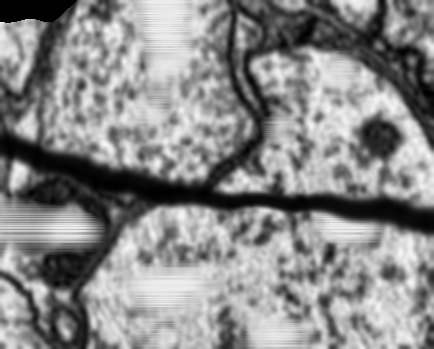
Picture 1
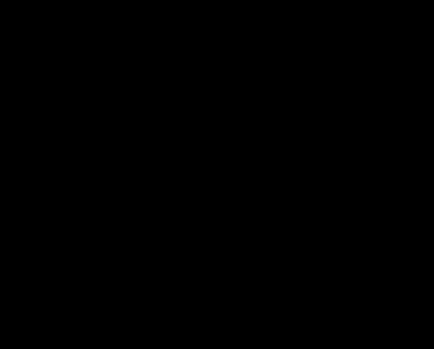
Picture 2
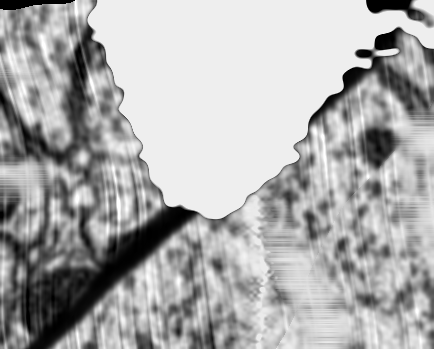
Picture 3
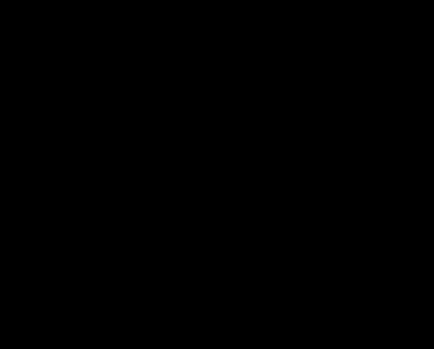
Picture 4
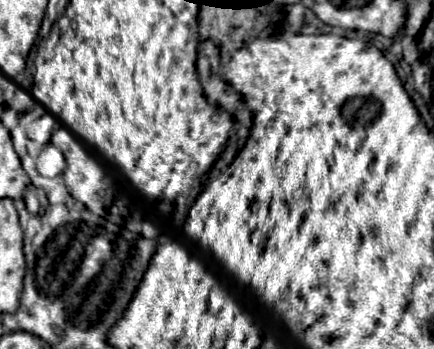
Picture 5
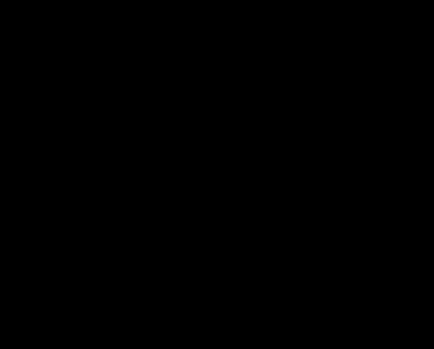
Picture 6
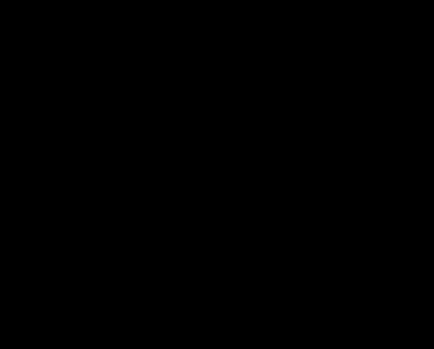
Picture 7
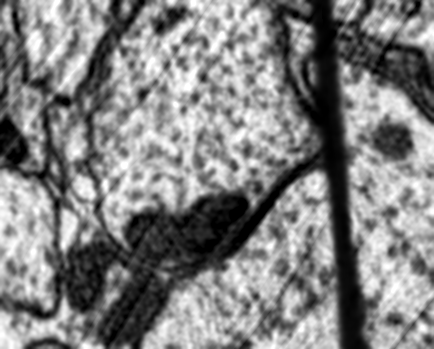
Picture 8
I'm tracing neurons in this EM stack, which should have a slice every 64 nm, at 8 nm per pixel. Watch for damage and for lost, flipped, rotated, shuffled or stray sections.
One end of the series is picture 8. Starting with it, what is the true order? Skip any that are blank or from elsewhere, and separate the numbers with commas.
8, 1, 5, 3

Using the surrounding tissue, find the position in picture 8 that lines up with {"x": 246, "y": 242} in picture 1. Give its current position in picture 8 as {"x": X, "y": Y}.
{"x": 312, "y": 297}

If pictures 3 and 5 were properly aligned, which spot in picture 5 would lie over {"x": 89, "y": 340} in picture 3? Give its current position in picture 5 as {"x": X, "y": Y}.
{"x": 162, "y": 320}

